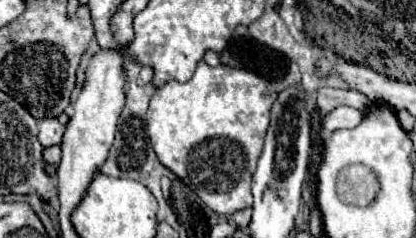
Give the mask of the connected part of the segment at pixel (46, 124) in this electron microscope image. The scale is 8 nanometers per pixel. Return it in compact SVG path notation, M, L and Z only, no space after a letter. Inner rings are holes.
M45 118L45 120L41 120L39 142L41 142L43 146L61 144L61 140L63 140L63 132L65 132L65 126L61 126L61 124L57 122L57 118Z

